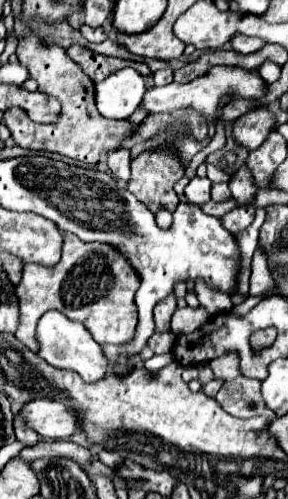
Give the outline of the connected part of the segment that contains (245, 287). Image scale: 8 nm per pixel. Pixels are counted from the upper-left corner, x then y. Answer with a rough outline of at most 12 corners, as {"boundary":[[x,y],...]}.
{"boundary":[[264,208],[252,226],[234,234],[242,254],[238,292],[249,295],[251,262],[258,246]]}

